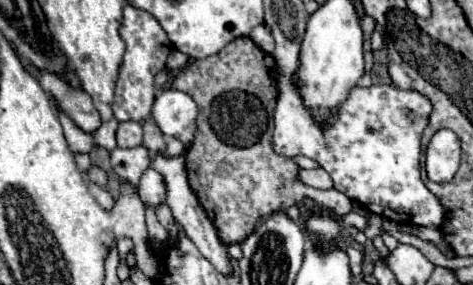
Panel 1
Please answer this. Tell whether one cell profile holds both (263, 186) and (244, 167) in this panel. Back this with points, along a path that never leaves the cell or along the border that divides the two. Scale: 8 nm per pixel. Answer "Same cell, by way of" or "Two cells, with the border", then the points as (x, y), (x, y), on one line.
Same cell, by way of (258, 176)

